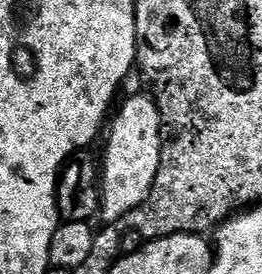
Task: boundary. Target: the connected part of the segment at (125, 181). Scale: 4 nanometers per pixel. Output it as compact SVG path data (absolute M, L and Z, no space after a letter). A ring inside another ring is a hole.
M147 94L125 100L111 123L111 136L107 139L103 163L101 159L103 204L99 207L99 215L104 224L118 224L128 211L135 210L147 200L159 172L160 150L159 111L155 108L154 98Z

